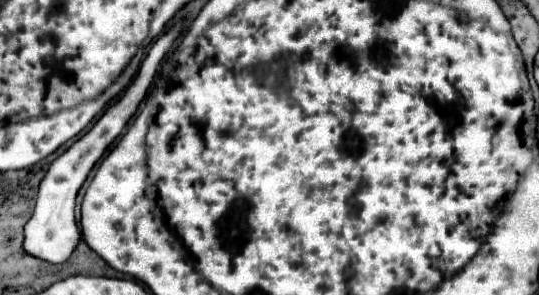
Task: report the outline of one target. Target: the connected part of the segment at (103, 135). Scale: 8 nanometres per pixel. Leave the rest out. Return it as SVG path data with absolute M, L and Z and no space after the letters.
M177 21L165 35L161 35L155 41L155 45L151 47L149 55L141 63L141 69L139 69L135 81L127 87L127 91L123 93L123 97L119 99L119 103L111 105L101 115L101 119L79 141L75 141L61 157L57 157L51 163L45 179L39 185L37 207L35 207L31 219L25 225L23 249L25 249L27 255L33 255L33 257L37 257L41 261L49 261L49 263L65 263L71 257L71 253L75 251L75 247L81 241L81 233L79 233L77 221L75 221L75 197L77 197L77 191L81 189L83 181L87 179L87 175L93 169L93 165L101 159L101 155L105 153L105 149L123 133L125 125L129 123L129 119L137 111L139 103L143 101L143 97L145 97L145 93L147 93L147 89L149 89L149 85L151 85L157 69L159 69L159 63L163 61L163 57L167 55L167 51L175 43L175 39L181 35L181 29L183 29L183 21Z

